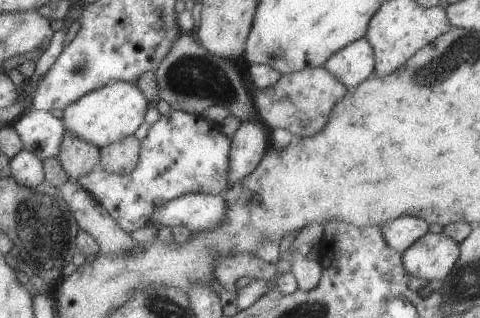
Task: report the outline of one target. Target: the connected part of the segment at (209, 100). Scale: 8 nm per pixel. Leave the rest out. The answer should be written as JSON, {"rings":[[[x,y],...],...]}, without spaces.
{"rings":[[[182,32],[154,73],[159,85],[159,98],[170,104],[173,111],[201,116],[209,106],[223,105],[241,121],[252,122],[253,117],[262,121],[235,64],[211,54],[195,37],[194,32]]]}

